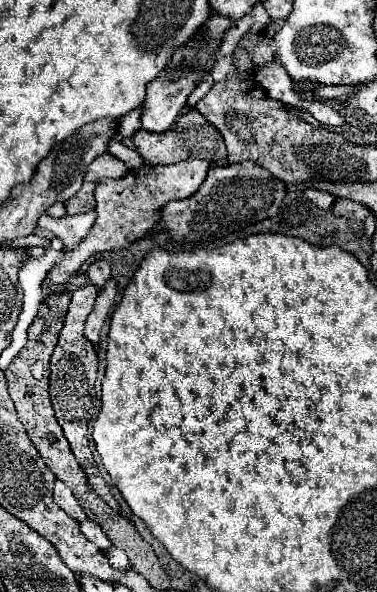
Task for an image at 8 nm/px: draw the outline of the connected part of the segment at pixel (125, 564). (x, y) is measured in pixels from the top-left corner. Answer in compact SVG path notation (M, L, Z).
M110 547L110 549L106 551L106 557L110 559L112 567L116 567L116 569L130 569L130 561L128 561L128 557L126 557L126 553L124 553L122 549Z

